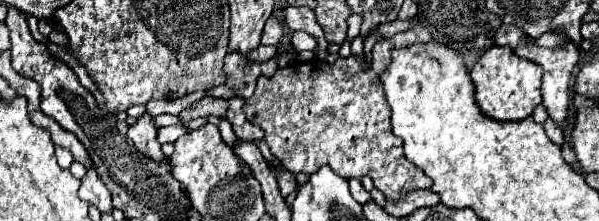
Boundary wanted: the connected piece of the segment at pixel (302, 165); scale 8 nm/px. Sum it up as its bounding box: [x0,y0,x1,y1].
[243,23,433,201]

